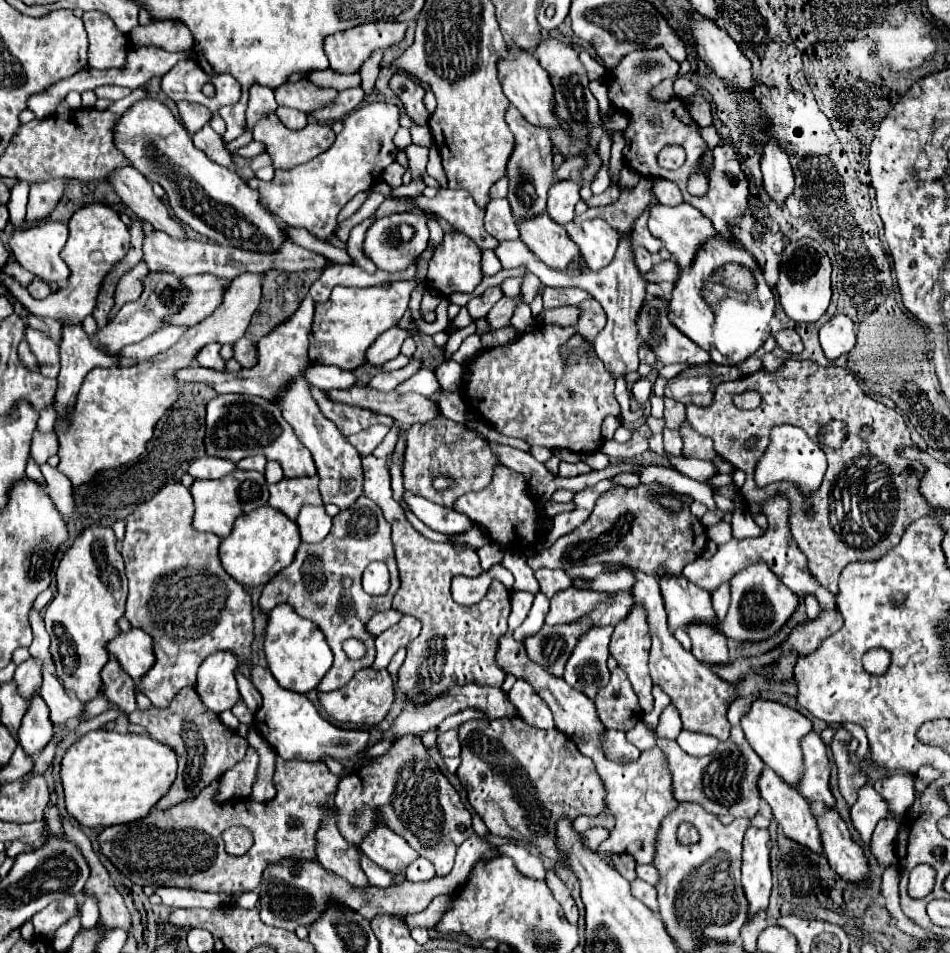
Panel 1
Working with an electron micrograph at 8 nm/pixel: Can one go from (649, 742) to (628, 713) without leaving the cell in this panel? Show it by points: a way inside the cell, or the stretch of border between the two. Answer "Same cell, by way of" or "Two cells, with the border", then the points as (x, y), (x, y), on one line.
Two cells, with the border (626, 733), (629, 732), (629, 730), (632, 730), (641, 718)

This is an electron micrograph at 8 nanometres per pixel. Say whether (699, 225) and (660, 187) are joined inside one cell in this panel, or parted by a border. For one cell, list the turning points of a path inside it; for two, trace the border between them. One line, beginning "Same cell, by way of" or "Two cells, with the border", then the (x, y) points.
Two cells, with the border (658, 203), (667, 206), (677, 206), (677, 204), (682, 204), (684, 201)

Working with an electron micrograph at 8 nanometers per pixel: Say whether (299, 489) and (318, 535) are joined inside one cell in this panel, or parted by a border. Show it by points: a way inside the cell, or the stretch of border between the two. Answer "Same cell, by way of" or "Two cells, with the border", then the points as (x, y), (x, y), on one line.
Two cells, with the border (296, 521), (298, 515), (300, 514), (301, 508), (305, 504), (315, 506), (323, 505)

